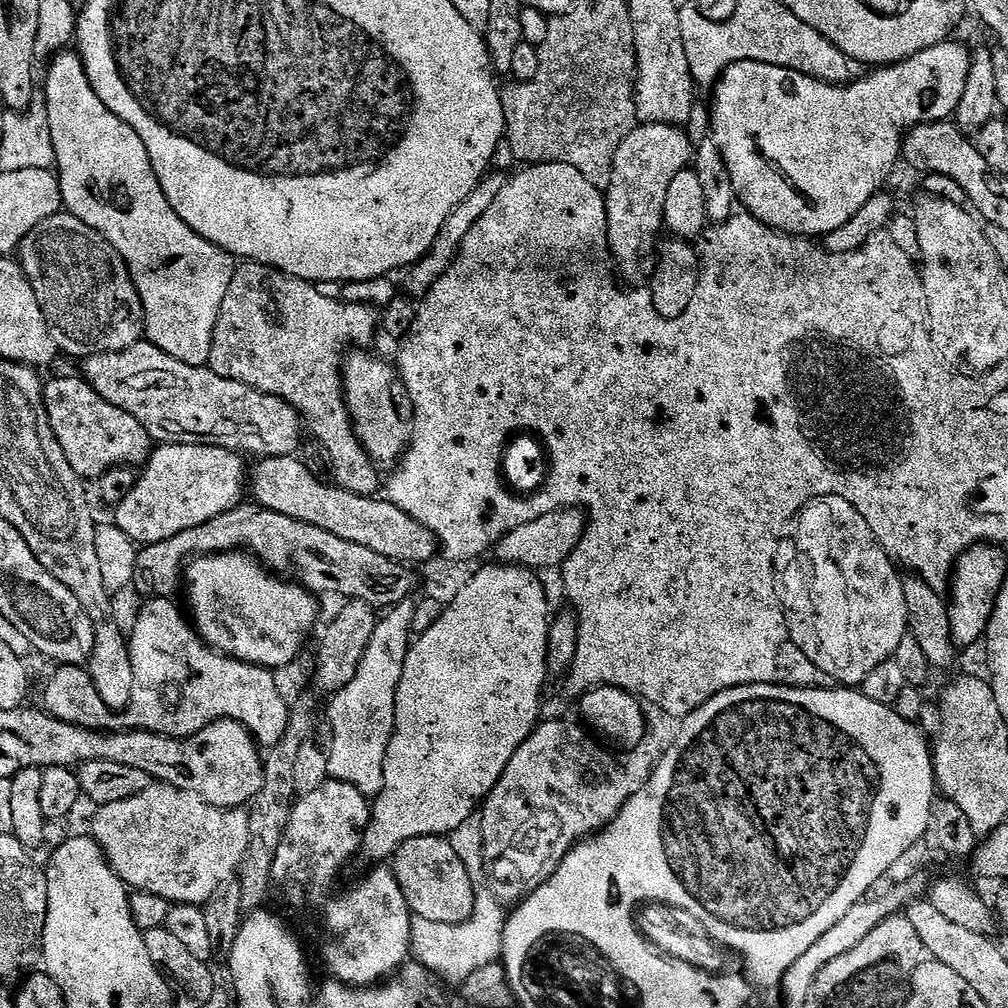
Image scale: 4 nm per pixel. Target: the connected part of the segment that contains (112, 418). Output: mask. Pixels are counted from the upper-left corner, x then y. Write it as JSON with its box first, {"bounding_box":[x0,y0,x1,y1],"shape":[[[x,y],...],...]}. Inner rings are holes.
{"bounding_box":[44,376,154,478],"shape":[[[76,376],[49,379],[44,385],[48,421],[73,470],[81,478],[101,478],[112,468],[147,464],[154,451],[154,441],[146,426],[142,426],[134,414],[110,406],[110,402],[103,400],[87,380]]]}

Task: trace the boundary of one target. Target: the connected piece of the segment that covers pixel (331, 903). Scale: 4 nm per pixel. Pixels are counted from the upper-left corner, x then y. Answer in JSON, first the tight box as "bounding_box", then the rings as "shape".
{"bounding_box":[320,866,413,988],"shape":[[[376,866],[361,884],[353,886],[349,892],[336,896],[324,904],[324,913],[320,916],[320,924],[324,927],[324,941],[320,944],[320,952],[324,955],[324,964],[332,970],[331,975],[343,984],[351,984],[353,988],[366,988],[388,979],[409,959],[412,950],[413,914],[408,909],[402,888],[391,867]]]}

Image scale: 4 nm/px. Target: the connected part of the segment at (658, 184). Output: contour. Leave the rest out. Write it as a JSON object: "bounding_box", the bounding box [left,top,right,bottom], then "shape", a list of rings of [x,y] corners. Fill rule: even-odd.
{"bounding_box":[604,123,693,285],"shape":[[[637,123],[622,146],[618,146],[604,205],[608,211],[608,246],[619,275],[629,285],[647,285],[654,276],[662,243],[660,228],[662,232],[665,227],[664,207],[670,181],[693,160],[692,140],[683,127],[675,124]]]}

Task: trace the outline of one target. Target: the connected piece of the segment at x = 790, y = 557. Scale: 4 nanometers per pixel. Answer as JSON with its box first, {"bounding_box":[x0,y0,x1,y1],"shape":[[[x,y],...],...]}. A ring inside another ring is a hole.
{"bounding_box":[778,496,909,685],"shape":[[[819,496],[811,500],[795,517],[791,532],[792,544],[784,542],[778,548],[778,587],[788,623],[788,640],[823,673],[836,679],[837,685],[863,685],[876,667],[895,657],[902,638],[909,635],[901,573],[896,573],[897,565],[876,541],[868,519],[841,496]]]}

